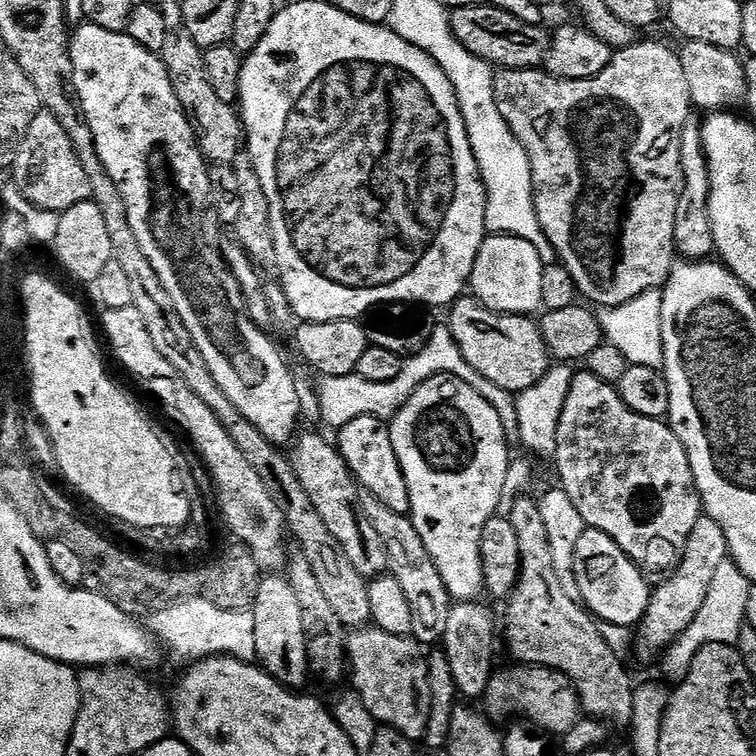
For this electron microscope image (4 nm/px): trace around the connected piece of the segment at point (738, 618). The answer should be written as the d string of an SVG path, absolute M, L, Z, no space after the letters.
M729 558L724 560L717 567L713 581L710 582L710 589L702 604L698 614L695 615L690 626L683 631L683 634L667 649L662 660L663 681L670 686L681 684L689 674L693 659L697 656L698 650L702 646L718 645L737 645L739 643L741 630L745 625L745 612L747 595L752 582L746 578L733 561Z

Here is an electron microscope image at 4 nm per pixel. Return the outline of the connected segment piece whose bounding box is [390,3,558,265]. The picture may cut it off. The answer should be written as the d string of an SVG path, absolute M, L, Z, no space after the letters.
M443 3L440 4L434 5L432 12L412 12L409 16L393 15L390 21L391 30L398 34L398 38L426 53L442 69L458 98L466 134L470 138L480 176L484 179L484 190L488 194L487 231L497 236L522 238L530 242L534 250L538 250L538 258L542 258L544 265L555 264L558 260L556 247L546 238L534 206L530 158L510 126L506 126L506 118L502 118L498 102L494 102L494 69L482 58L470 54L470 50L466 50L466 46L462 46L462 42L454 38L449 9Z

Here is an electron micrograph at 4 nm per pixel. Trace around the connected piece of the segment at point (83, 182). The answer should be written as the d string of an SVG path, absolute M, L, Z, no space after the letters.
M41 110L34 118L34 122L30 122L30 130L26 130L24 137L15 145L14 151L16 157L12 160L12 176L16 179L15 191L20 192L34 206L42 210L62 213L70 210L70 206L78 206L78 202L92 199L90 178L86 178L86 170L82 170L78 162L78 154L74 154L74 146L66 130L58 126L58 118L54 118L54 114Z

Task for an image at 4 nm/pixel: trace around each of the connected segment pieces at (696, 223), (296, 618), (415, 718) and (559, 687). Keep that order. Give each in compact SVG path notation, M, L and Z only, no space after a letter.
M689 118L682 130L682 182L684 189L674 218L676 256L684 262L704 262L716 252L716 243L710 222L710 170L702 142L702 124L696 118Z
M265 575L250 611L254 618L254 646L259 667L269 672L284 688L303 689L303 684L310 679L306 634L302 630L298 597L294 590L290 590L287 575Z
M365 626L347 637L351 687L370 710L377 725L393 728L414 742L423 741L430 722L428 656L411 635L395 636L375 626Z
M512 667L516 668L504 668L501 672L500 669L493 671L482 697L483 711L493 721L501 722L500 720L508 720L511 716L516 716L519 712L524 712L528 708L529 718L536 720L538 727L545 728L545 730L540 730L545 733L556 731L559 733L561 731L560 723L563 720L569 719L568 721L571 721L573 719L572 704L574 708L578 700L568 675L556 671L555 668Z

